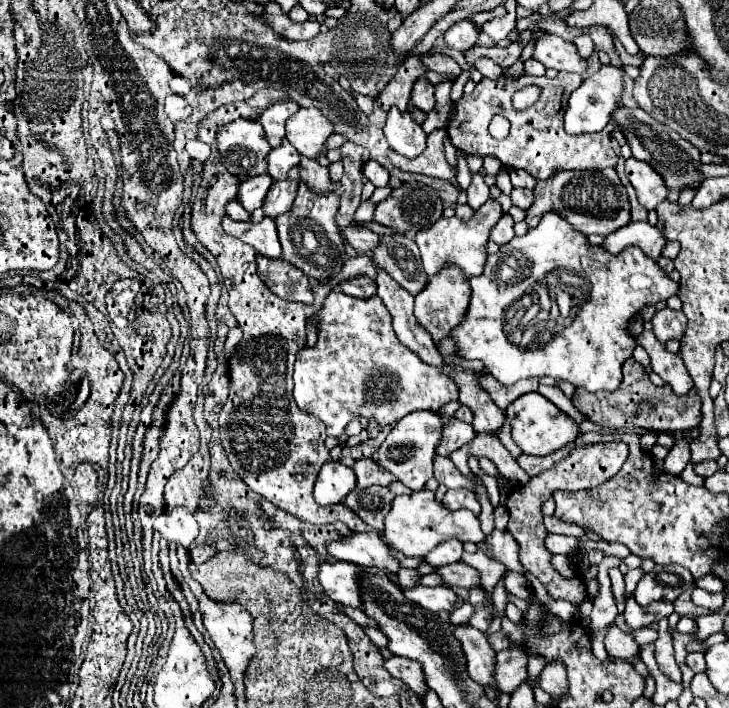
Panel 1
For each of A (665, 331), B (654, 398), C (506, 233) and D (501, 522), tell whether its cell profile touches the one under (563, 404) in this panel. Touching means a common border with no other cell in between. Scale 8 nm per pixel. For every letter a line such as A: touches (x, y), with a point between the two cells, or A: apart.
A: apart
B: touches (577, 408)
C: apart
D: apart

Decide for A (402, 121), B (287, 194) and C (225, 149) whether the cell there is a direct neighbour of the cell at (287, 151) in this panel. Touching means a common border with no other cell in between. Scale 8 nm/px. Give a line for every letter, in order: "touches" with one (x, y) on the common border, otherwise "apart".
A: apart
B: touches (286, 176)
C: touches (266, 160)

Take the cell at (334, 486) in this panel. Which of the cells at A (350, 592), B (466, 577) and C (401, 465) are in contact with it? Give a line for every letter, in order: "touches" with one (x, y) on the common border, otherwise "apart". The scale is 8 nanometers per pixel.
A: apart
B: apart
C: apart

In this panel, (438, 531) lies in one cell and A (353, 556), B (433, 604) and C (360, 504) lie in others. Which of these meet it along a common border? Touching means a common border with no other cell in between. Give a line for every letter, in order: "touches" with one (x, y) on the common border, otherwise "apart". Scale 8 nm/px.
A: touches (384, 541)
B: apart
C: touches (386, 514)

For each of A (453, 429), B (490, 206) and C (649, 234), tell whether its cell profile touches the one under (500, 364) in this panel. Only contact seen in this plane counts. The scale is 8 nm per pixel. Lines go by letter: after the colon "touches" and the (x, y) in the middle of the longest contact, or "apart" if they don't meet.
A: apart
B: touches (482, 269)
C: touches (626, 248)

